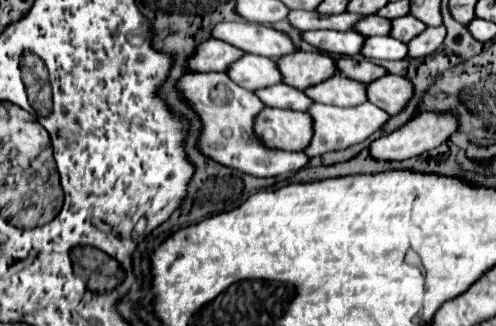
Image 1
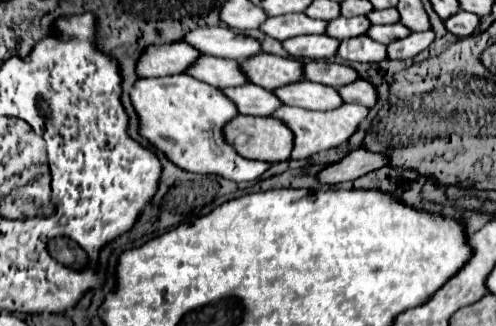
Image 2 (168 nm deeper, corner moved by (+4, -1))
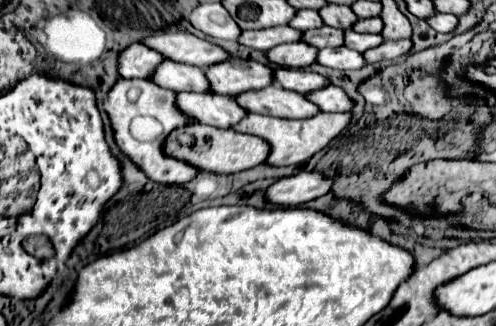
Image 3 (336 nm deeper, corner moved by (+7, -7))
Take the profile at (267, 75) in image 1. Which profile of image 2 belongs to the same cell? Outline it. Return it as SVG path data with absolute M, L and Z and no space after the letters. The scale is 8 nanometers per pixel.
M202 54L184 74L208 82L210 86L216 88L228 88L228 86L242 86L248 84L244 78L244 72L240 70L240 64L236 60L226 60L226 58L216 58Z

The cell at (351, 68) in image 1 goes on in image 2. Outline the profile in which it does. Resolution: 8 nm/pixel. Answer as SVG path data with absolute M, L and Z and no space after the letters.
M324 60L306 62L304 68L302 68L302 76L304 76L304 80L324 84L324 86L332 86L332 88L346 86L348 82L354 82L358 78L356 70L352 70L350 66L330 64L330 62L324 62Z

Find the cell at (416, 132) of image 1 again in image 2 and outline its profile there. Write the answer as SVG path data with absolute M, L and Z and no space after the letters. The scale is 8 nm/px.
M358 148L352 150L348 156L344 156L340 162L326 166L316 180L320 184L340 184L340 182L348 182L348 180L356 180L366 172L378 170L384 166L384 158L380 158L380 154L368 154L366 150Z

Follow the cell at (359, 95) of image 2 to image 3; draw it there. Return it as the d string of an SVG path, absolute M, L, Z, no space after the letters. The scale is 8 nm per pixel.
M327 86L323 90L315 90L307 94L307 98L315 102L323 112L351 112L355 106L355 102L339 86Z

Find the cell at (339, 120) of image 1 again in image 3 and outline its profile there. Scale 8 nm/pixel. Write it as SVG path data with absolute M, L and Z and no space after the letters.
M319 112L317 116L305 118L305 120L289 120L289 118L249 114L237 126L233 126L233 130L265 138L271 144L271 154L267 158L267 164L271 164L271 166L291 166L291 164L301 164L301 162L309 160L313 154L317 154L319 150L329 146L329 142L335 136L339 136L347 128L349 122L351 122L351 114L349 112L341 112L341 114L339 112L337 114Z

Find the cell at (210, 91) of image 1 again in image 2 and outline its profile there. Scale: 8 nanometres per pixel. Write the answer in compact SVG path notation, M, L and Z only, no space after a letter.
M186 74L138 78L130 90L130 100L140 120L140 136L186 172L216 174L234 182L246 182L260 178L260 174L270 168L268 162L238 156L236 150L226 144L220 128L236 116L236 106L232 106L232 102L228 102L218 88Z

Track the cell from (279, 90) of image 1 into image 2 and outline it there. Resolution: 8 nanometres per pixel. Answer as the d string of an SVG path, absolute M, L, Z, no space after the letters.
M252 84L224 88L222 94L236 106L238 114L242 116L270 116L276 108L282 106L282 102L270 90Z

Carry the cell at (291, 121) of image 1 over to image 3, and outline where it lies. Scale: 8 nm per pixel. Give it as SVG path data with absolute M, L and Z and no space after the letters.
M193 124L189 128L183 128L187 134L191 134L195 138L193 146L183 146L177 136L179 132L173 132L167 136L165 142L165 152L177 160L185 160L193 166L197 166L199 170L209 170L215 174L235 174L241 170L249 170L255 168L259 164L267 162L267 156L271 152L269 142L259 138L259 136L251 136L251 134L241 134L235 130L221 130L221 128L213 128L207 124Z

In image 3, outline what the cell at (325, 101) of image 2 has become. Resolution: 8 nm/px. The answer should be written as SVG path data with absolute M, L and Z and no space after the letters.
M279 84L243 92L237 96L237 102L253 114L267 114L277 118L311 118L321 112L311 100L305 100L303 94L289 92Z

